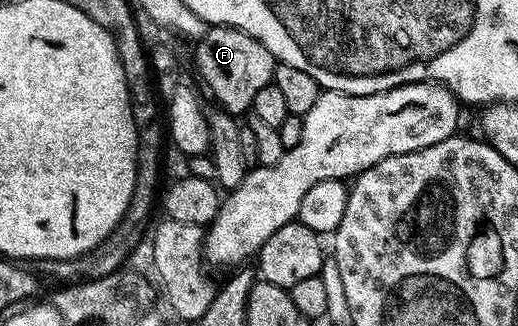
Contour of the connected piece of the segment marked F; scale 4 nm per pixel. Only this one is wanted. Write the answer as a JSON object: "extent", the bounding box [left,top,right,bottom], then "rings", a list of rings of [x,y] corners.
{"extent":[194,26,277,114],"rings":[[[230,26],[222,27],[208,27],[207,33],[194,45],[195,68],[199,71],[204,86],[211,91],[211,96],[215,99],[212,101],[218,107],[232,114],[243,111],[246,113],[253,98],[257,98],[257,90],[274,81],[277,61],[260,40],[251,36],[250,31]]]}

